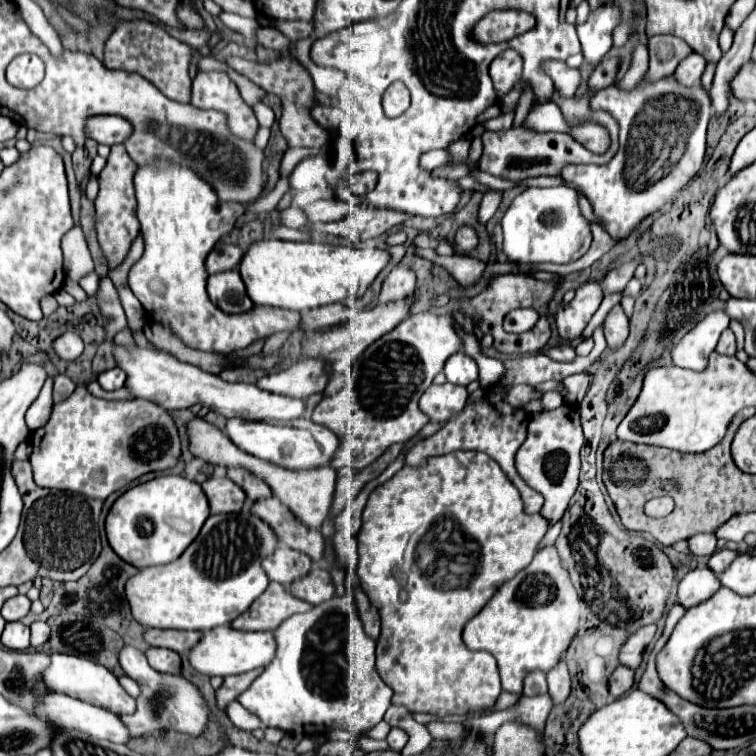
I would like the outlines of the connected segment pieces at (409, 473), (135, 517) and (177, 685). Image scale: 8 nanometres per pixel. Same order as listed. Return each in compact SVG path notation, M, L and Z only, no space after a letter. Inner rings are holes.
M476 450L452 452L452 454L446 454L446 456L436 456L436 458L428 460L428 464L424 464L424 468L404 466L388 482L384 482L382 486L372 490L372 494L370 494L366 506L364 506L362 526L357 535L358 564L356 572L360 582L362 582L362 590L366 592L370 602L380 612L382 632L380 632L380 640L376 644L376 666L378 666L380 678L394 692L394 696L392 696L392 704L394 706L404 706L410 712L432 714L432 716L438 716L438 718L466 716L466 714L474 714L474 712L482 714L482 712L492 710L496 706L498 696L502 694L498 664L496 664L494 656L488 654L488 652L472 652L472 650L468 650L464 640L462 640L462 630L464 630L466 622L470 618L474 618L486 606L486 602L496 594L496 590L506 580L510 580L512 576L516 576L516 572L520 572L522 568L526 568L530 564L530 560L534 558L536 546L542 540L542 536L548 532L548 528L550 528L550 522L542 514L532 514L532 516L524 514L522 500L520 500L520 494L514 488L514 484L506 480L506 476L502 474L500 466L488 454L476 452Z
M160 476L124 492L106 518L106 534L114 552L136 568L174 562L196 540L202 524L210 516L210 506L200 484L184 476ZM142 522L152 522L152 534L144 534Z
M124 646L118 652L118 658L120 658L120 666L126 672L126 676L136 680L142 688L142 694L138 696L136 712L130 716L120 716L120 720L130 730L132 738L142 736L144 732L150 732L150 730L158 730L158 728L174 728L178 732L192 734L192 736L198 736L204 732L206 722L208 722L208 706L206 706L206 700L202 698L200 690L192 682L188 682L184 676L156 672L148 664L144 652L134 646ZM176 700L178 700L178 720L176 720Z

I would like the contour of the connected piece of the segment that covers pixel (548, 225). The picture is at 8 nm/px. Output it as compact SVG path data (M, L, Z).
M568 186L528 188L518 194L502 218L504 254L516 262L568 264L582 258L592 242L592 232L578 208L576 192Z

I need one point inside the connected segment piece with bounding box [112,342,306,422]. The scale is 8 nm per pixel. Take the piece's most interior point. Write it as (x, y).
(155, 375)

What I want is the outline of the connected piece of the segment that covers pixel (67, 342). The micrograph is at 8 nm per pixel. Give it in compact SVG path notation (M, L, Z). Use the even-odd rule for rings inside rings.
M66 332L66 334L62 334L60 338L54 340L54 350L64 360L76 360L84 350L84 342L78 334Z

